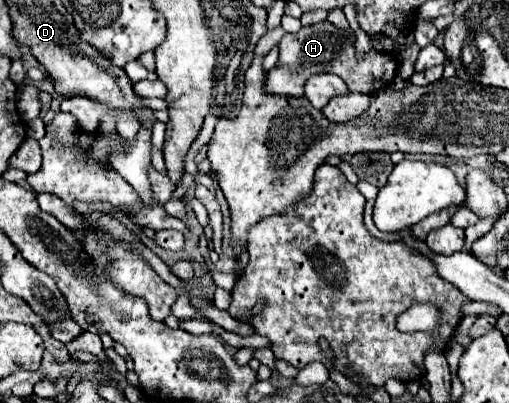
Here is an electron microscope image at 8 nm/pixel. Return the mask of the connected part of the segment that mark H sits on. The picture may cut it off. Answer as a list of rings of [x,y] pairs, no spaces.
[[[321,21],[309,27],[301,27],[299,33],[285,33],[279,43],[279,63],[267,73],[267,89],[273,93],[285,95],[303,95],[303,85],[309,75],[315,73],[335,73],[339,75],[349,91],[375,93],[381,87],[389,85],[397,75],[397,59],[391,53],[379,53],[375,49],[367,51],[363,57],[357,57],[355,37],[349,31],[339,31],[329,21]]]

